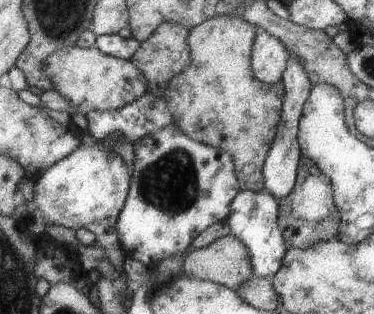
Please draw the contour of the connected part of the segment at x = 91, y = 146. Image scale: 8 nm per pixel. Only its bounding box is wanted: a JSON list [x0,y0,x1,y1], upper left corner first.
[28,139,132,275]

